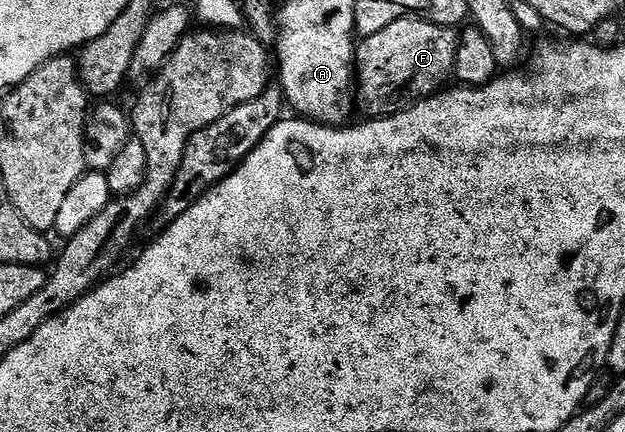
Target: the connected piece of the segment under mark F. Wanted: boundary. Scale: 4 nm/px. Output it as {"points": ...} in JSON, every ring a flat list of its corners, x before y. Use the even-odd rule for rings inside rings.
{"points":[[404,17,393,21,393,25,385,25,377,33,366,36,358,44,353,56,353,99,367,117,396,115,411,104,436,94,444,86,448,78,452,78,455,69,455,49,457,35,450,26,442,23,430,23,422,17]]}

